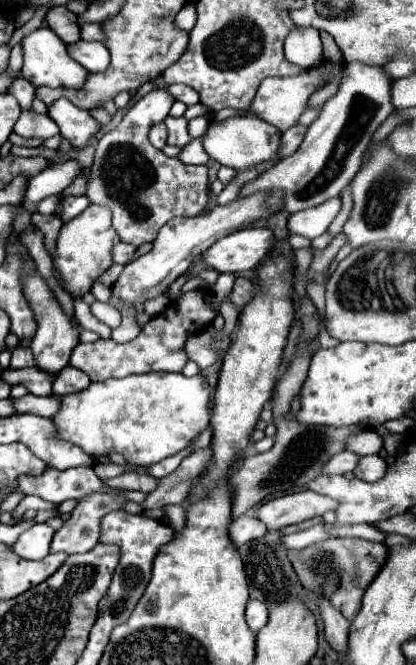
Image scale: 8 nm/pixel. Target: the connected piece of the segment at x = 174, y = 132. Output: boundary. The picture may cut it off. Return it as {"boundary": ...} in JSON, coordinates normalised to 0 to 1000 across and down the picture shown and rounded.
{"boundary":[[[399,176],[394,179],[399,191],[404,191],[404,218],[423,218],[423,221],[447,221],[447,215],[462,212],[457,200],[452,200],[452,179],[447,176]]]}

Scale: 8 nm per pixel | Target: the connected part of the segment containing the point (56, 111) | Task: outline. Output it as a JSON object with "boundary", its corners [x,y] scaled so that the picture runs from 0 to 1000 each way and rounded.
{"boundary":[[[163,149],[130,152],[111,170],[144,191],[144,203],[178,221],[207,221],[216,206],[240,194],[240,185],[231,185],[212,167],[188,164]]]}

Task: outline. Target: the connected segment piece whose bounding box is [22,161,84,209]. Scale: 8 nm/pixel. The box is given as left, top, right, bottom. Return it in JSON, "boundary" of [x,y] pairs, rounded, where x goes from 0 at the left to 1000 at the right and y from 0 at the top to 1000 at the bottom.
{"boundary":[[[159,242],[149,248],[115,251],[106,260],[91,260],[72,269],[63,293],[53,308],[77,314],[91,302],[120,296],[120,293],[149,293],[149,287],[188,266],[197,263],[202,251],[188,242]]]}

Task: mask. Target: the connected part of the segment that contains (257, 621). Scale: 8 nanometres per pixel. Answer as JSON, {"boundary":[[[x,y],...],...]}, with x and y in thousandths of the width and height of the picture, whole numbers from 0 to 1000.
{"boundary":[[[601,904],[591,913],[591,937],[606,952],[620,952],[644,937],[644,916],[625,904]]]}

